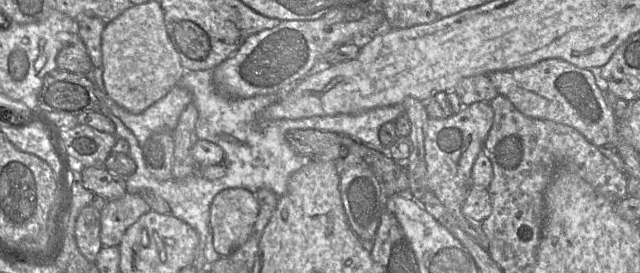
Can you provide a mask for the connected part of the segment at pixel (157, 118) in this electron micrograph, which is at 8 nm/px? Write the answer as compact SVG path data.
M176 85L140 114L132 114L108 100L104 91L101 91L101 101L132 131L142 147L152 134L174 131L181 113L192 102L192 94L188 89Z

